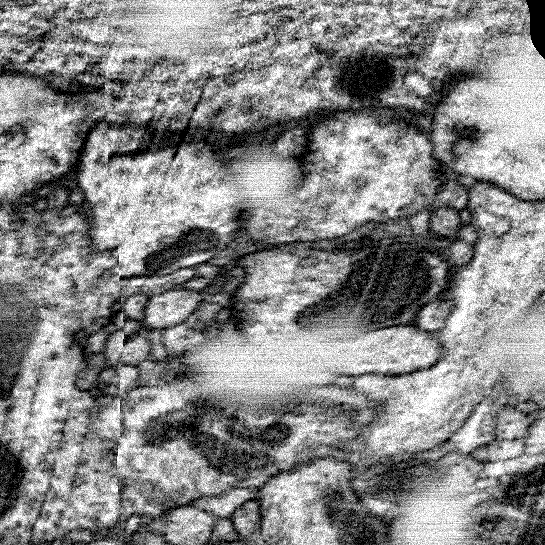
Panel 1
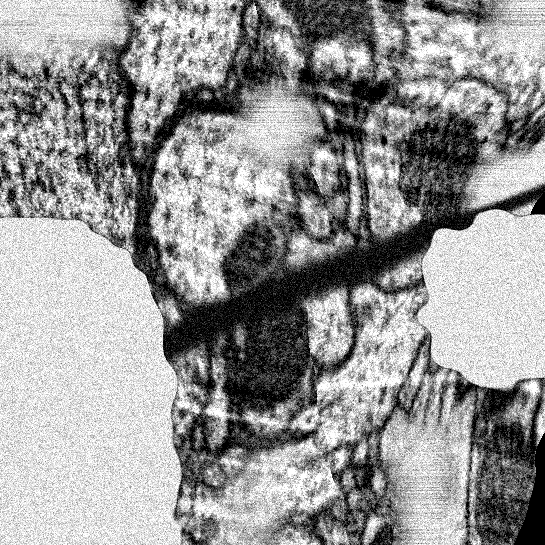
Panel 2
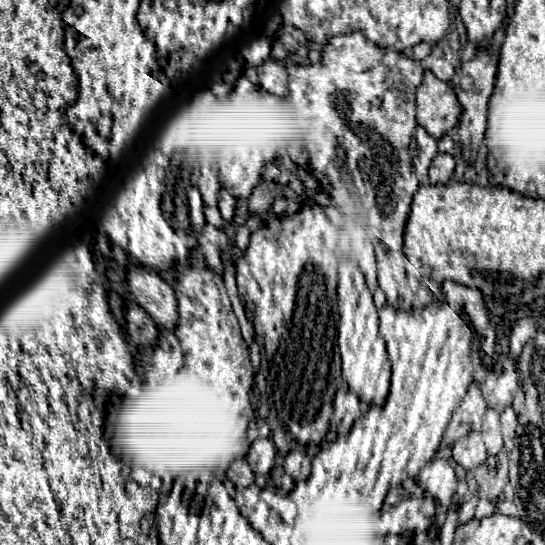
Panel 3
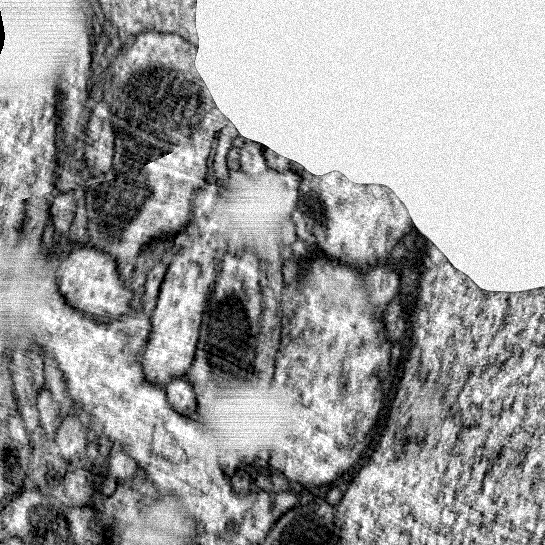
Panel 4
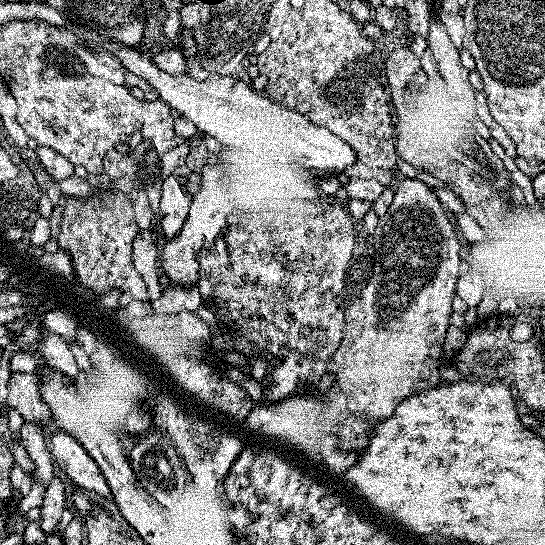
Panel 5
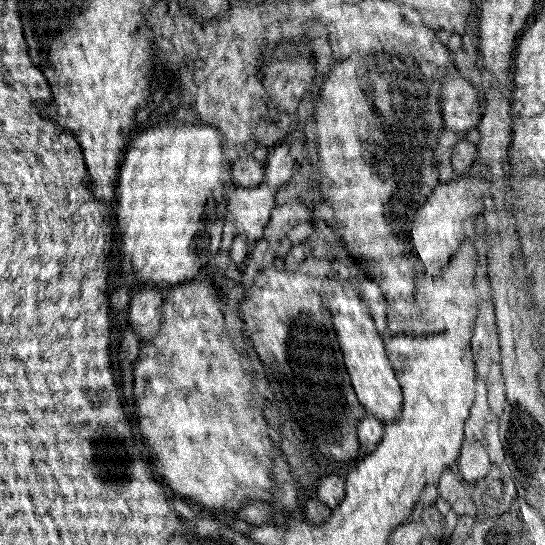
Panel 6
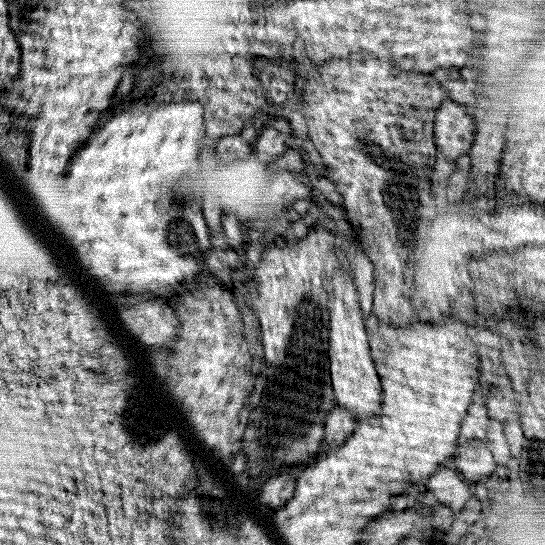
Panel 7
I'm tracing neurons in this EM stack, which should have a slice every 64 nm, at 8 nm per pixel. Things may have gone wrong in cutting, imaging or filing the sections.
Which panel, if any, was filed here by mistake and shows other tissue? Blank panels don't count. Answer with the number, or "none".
5

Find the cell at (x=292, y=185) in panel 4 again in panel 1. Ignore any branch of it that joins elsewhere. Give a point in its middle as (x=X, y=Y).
(x=167, y=310)

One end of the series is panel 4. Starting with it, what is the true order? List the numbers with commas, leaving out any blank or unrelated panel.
4, 2, 6, 7, 3, 1

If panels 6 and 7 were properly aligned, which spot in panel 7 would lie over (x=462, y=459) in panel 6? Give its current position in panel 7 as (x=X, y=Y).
(x=460, y=455)

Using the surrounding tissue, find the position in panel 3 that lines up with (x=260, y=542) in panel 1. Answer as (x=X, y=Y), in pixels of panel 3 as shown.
(x=468, y=179)

